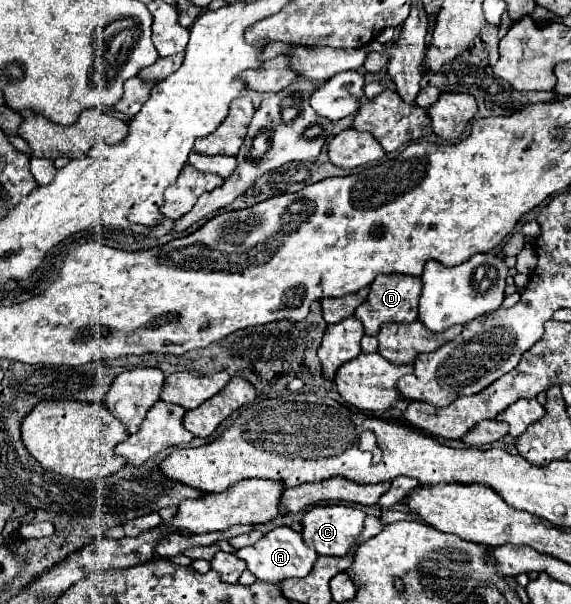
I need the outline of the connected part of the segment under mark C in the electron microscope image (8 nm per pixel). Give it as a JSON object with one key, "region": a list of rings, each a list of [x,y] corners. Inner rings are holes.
{"region":[[[318,505],[304,513],[302,517],[302,537],[308,547],[312,547],[318,555],[328,557],[346,557],[364,529],[366,513],[358,507],[350,505]]]}

